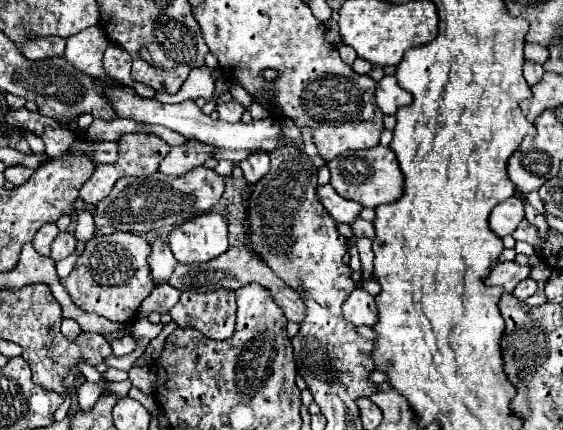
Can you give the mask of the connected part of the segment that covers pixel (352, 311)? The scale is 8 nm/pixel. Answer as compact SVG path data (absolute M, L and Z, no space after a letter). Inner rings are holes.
M354 288L348 298L342 304L342 314L348 322L360 326L374 326L374 318L376 318L376 302L374 296L370 296L364 288Z

